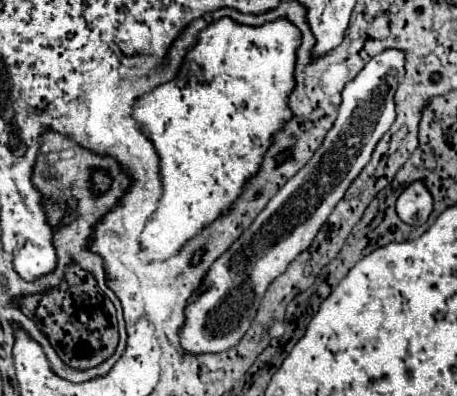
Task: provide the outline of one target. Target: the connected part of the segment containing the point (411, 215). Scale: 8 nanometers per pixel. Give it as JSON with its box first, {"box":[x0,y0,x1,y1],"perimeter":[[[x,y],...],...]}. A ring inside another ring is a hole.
{"box":[397,181,433,225],"perimeter":[[[423,181],[411,183],[397,199],[397,215],[403,223],[423,225],[433,211],[433,195]]]}

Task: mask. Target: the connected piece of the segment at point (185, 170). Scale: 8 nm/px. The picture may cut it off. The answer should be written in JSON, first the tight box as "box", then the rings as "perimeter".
{"box":[135,17,299,261],"perimeter":[[[223,17],[199,33],[199,41],[195,49],[187,53],[187,61],[177,79],[159,85],[135,105],[135,119],[147,131],[159,153],[163,185],[159,209],[141,233],[143,257],[155,261],[175,255],[185,241],[225,213],[239,197],[245,181],[257,173],[261,159],[271,145],[271,135],[291,117],[287,95],[295,87],[293,67],[299,41],[299,29],[283,19],[263,27],[245,27]]]}

